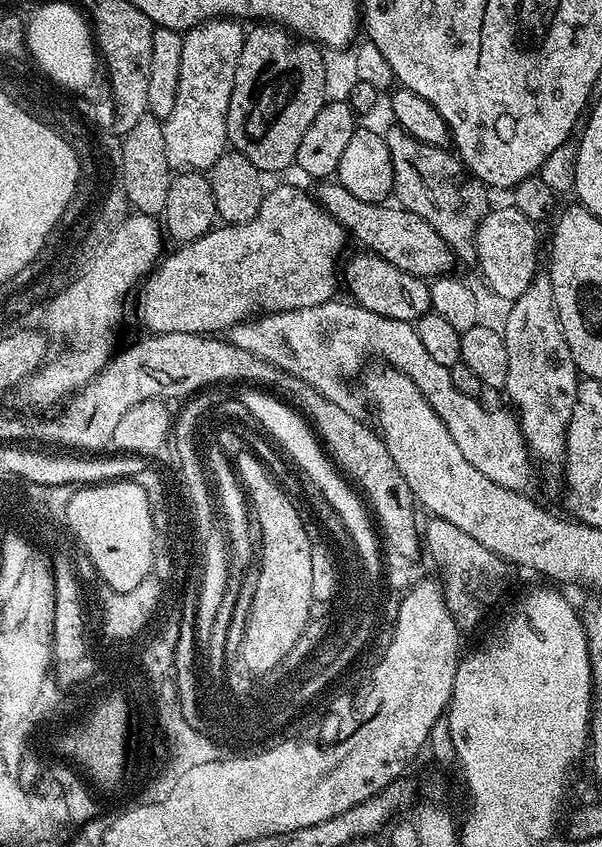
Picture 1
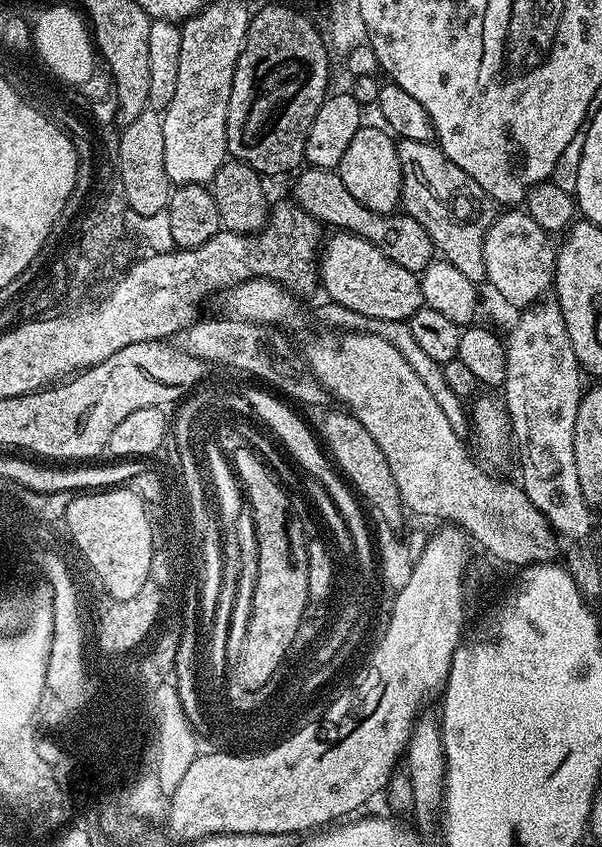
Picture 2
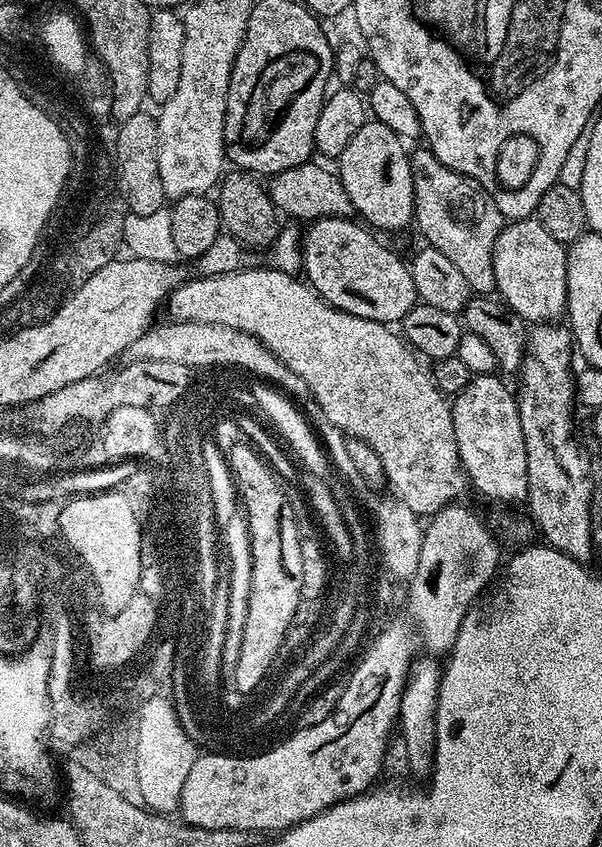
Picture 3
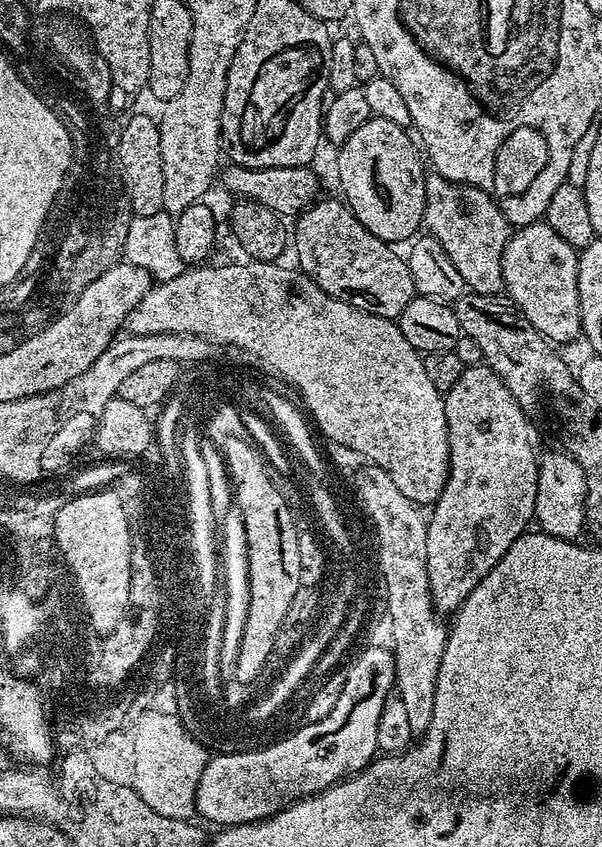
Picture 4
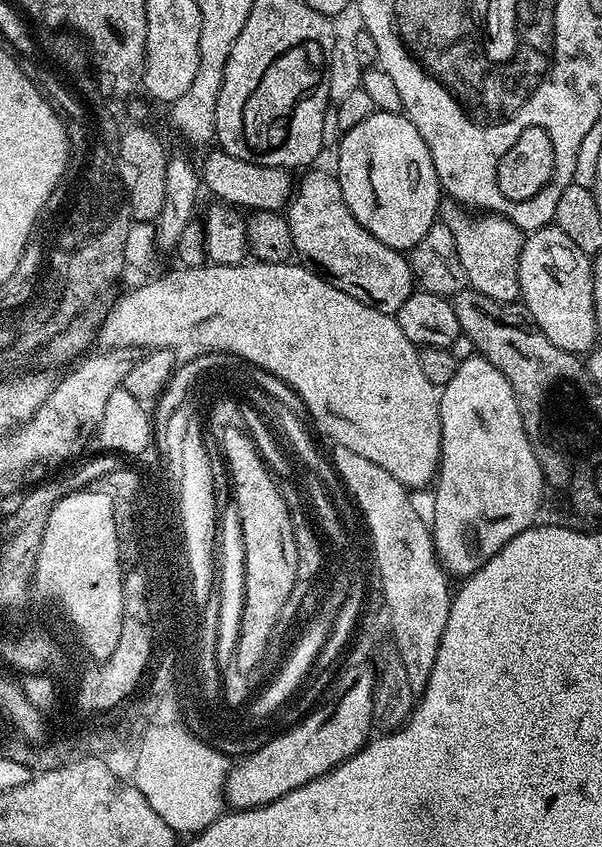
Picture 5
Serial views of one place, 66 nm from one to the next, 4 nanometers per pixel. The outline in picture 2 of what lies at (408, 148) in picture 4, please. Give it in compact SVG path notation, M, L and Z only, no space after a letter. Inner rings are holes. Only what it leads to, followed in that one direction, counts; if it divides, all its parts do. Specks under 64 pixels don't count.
M362 126L358 134L354 134L346 154L342 154L338 171L342 182L346 182L346 190L350 190L362 206L375 212L395 213L402 204L402 166L398 162L397 141L380 128Z

